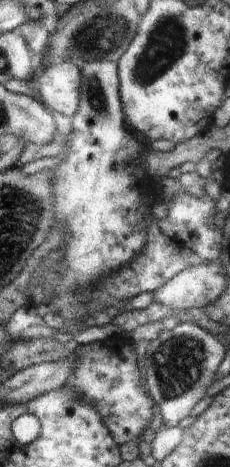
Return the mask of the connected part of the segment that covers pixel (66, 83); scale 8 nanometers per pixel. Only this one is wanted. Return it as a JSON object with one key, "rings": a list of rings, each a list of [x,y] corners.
{"rings":[[[60,63],[46,67],[35,82],[42,99],[46,99],[54,111],[74,116],[78,110],[78,89],[80,89],[80,69],[70,63]]]}

